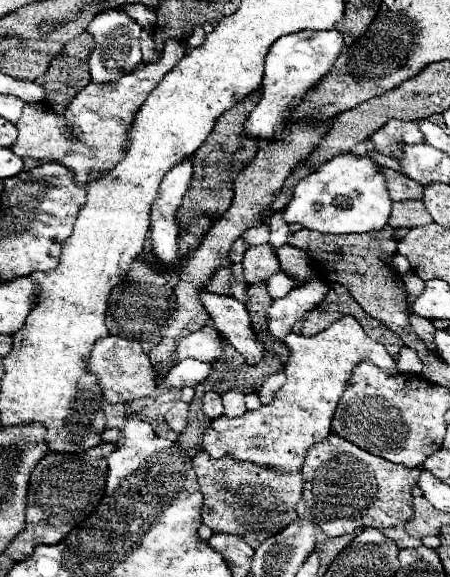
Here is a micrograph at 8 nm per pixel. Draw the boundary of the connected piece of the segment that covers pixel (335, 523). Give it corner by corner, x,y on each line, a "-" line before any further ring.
331,433
307,451
307,463
303,463
303,497
307,499
305,503
313,523
327,537
339,537
357,529
373,527
385,533
385,537
391,537
399,549
419,547
421,539
415,539
405,531
405,523
413,519
411,491
419,475
419,469
409,469
375,457

